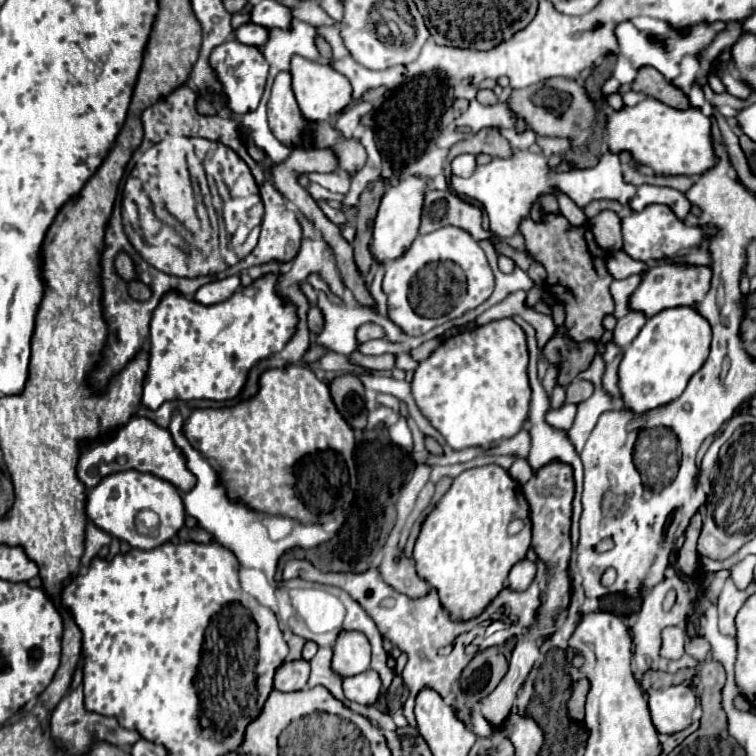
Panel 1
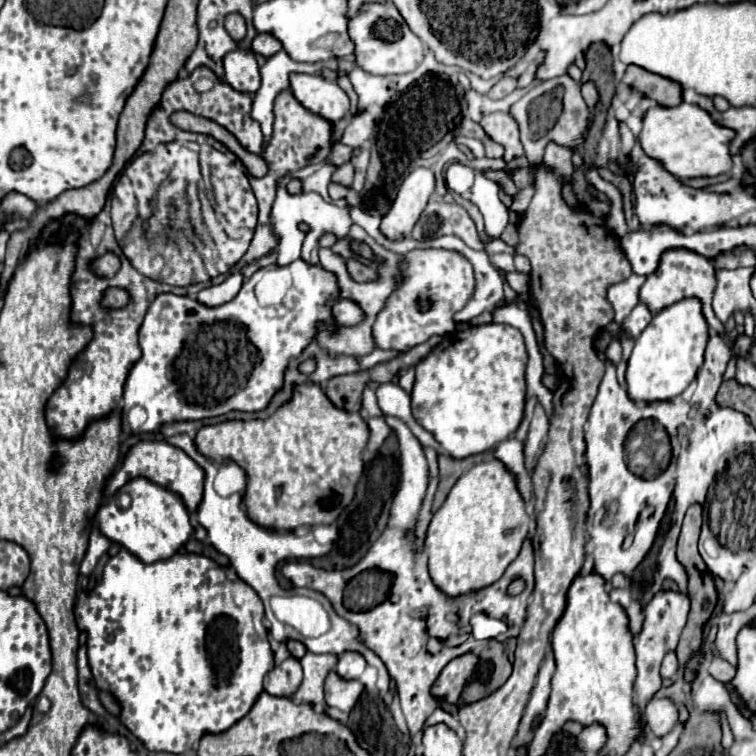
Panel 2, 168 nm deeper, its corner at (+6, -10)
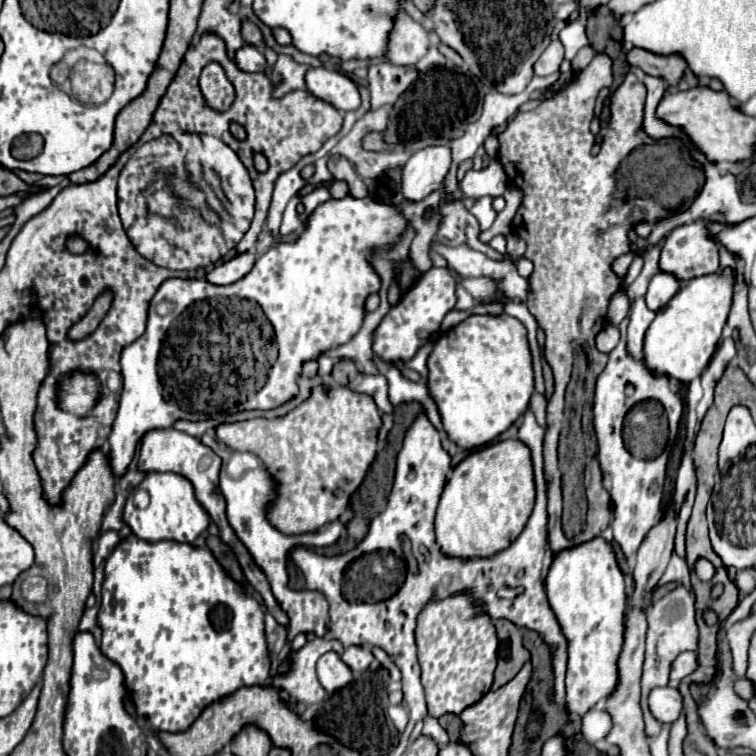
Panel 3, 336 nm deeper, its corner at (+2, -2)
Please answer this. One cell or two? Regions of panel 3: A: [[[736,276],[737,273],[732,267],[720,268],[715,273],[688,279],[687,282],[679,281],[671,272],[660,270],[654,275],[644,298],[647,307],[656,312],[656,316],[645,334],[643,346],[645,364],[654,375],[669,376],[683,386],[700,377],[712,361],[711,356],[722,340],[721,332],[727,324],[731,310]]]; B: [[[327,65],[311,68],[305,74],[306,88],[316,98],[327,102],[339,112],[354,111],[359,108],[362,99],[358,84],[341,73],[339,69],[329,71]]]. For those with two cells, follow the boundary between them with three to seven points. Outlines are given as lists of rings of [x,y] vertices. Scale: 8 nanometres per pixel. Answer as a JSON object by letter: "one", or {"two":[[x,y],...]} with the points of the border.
{"A":{"two":[[682,282],[678,291],[655,311]]},"B":"one"}

